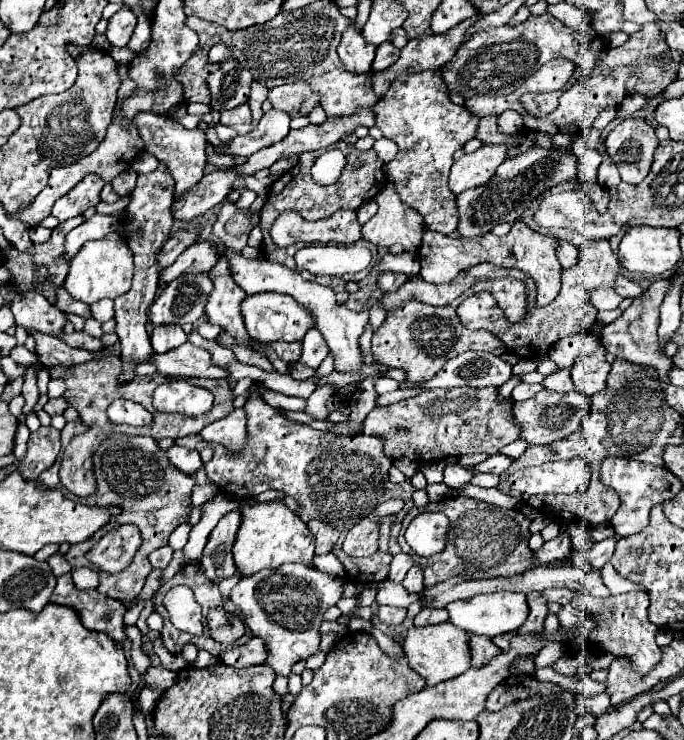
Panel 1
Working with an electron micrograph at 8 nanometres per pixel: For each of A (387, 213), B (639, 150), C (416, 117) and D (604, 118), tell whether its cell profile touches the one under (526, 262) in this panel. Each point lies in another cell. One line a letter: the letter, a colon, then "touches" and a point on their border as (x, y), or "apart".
A: touches (421, 241)
B: apart
C: touches (436, 231)
D: apart

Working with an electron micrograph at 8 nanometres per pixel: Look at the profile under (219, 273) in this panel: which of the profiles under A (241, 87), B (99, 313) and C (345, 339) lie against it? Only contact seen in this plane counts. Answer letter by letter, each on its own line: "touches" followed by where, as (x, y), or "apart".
A: apart
B: apart
C: touches (232, 274)

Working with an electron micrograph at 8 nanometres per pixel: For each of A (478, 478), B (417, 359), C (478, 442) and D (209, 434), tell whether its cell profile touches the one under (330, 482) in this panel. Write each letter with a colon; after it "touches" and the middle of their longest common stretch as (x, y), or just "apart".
A: apart
B: apart
C: touches (384, 443)
D: touches (246, 442)

